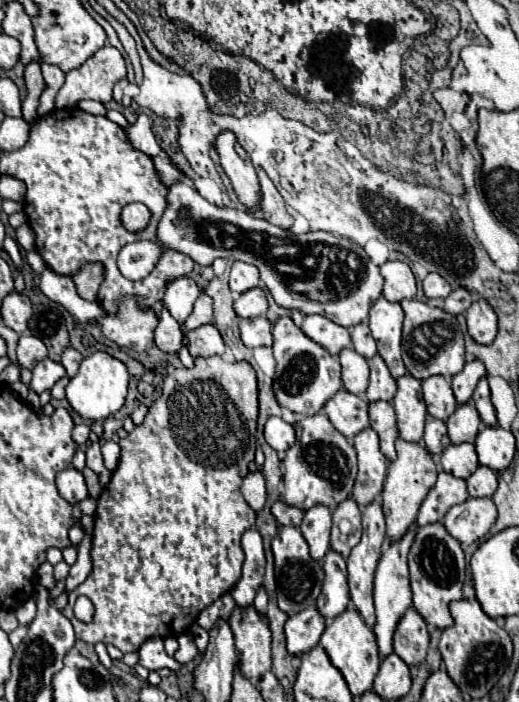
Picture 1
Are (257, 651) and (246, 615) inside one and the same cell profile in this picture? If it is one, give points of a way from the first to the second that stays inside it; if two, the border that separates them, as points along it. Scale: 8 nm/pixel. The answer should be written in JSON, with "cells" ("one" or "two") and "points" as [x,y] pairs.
{"cells":"one","points":[[253,641]]}

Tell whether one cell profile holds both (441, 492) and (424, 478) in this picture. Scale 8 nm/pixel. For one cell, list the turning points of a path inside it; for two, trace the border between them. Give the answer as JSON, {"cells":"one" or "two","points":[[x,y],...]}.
{"cells":"two","points":[[416,521],[419,508],[429,490],[435,485],[438,474]]}

